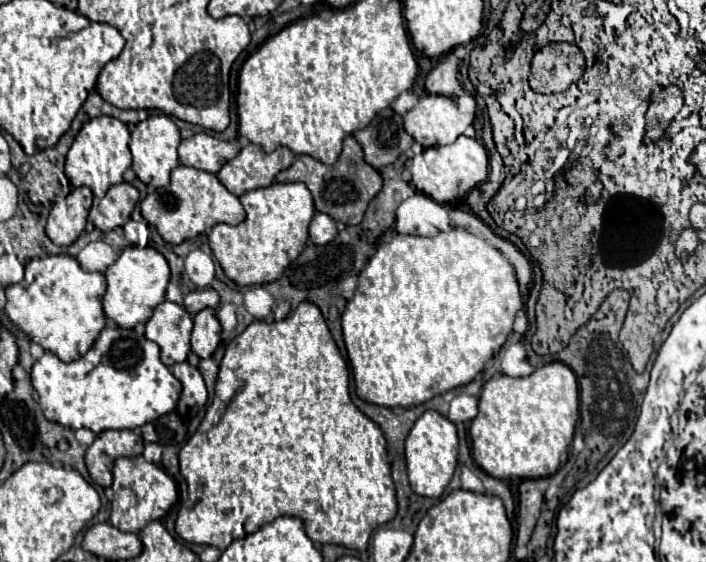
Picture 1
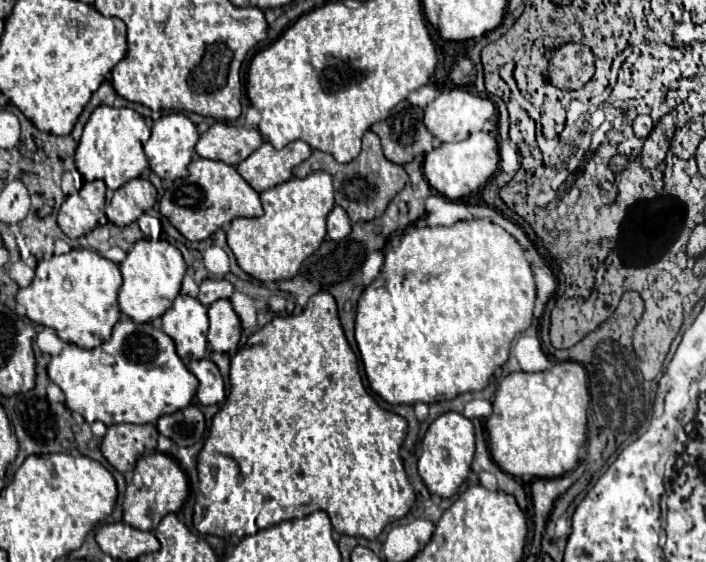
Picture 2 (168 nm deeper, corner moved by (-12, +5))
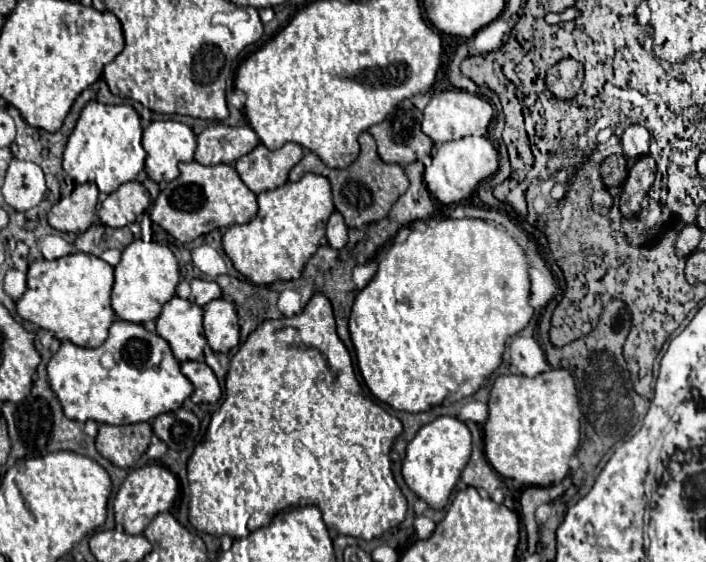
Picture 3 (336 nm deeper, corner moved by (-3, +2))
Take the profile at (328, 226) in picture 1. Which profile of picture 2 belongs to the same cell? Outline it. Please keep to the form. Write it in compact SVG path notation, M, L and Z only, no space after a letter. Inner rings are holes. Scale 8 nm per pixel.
M336 205L328 215L328 235L330 235L330 239L340 241L340 239L348 237L348 233L350 233L350 219L348 219L346 211Z

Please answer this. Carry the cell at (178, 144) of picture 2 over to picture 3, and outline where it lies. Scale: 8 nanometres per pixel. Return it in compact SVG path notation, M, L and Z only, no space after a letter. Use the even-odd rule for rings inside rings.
M157 120L143 130L143 148L147 152L147 176L155 182L171 182L179 176L177 164L193 160L197 136L187 124Z

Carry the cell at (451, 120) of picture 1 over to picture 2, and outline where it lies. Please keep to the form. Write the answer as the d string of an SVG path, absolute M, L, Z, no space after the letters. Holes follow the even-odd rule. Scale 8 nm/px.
M453 87L442 90L442 93L426 107L424 125L428 131L438 137L442 143L456 143L466 139L470 133L482 129L482 125L496 113L494 103L477 94L472 94L463 87Z

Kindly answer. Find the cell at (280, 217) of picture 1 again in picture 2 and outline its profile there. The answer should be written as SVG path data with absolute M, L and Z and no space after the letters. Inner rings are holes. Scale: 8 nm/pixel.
M310 173L304 179L290 179L260 193L264 215L256 219L234 219L230 223L228 247L240 269L262 283L292 279L304 259L308 259L326 235L326 215L334 207L332 177L328 173Z

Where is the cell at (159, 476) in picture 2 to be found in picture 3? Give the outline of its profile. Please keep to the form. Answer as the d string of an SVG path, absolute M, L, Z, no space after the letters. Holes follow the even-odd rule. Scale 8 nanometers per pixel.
M147 464L143 468L137 468L137 470L131 470L127 474L127 478L123 480L119 492L117 492L117 498L115 498L115 520L119 526L123 526L125 532L131 532L131 534L143 534L143 530L147 528L147 524L161 512L167 512L175 498L177 498L177 492L179 492L179 482L177 478L167 472L167 468L163 468L161 464Z

